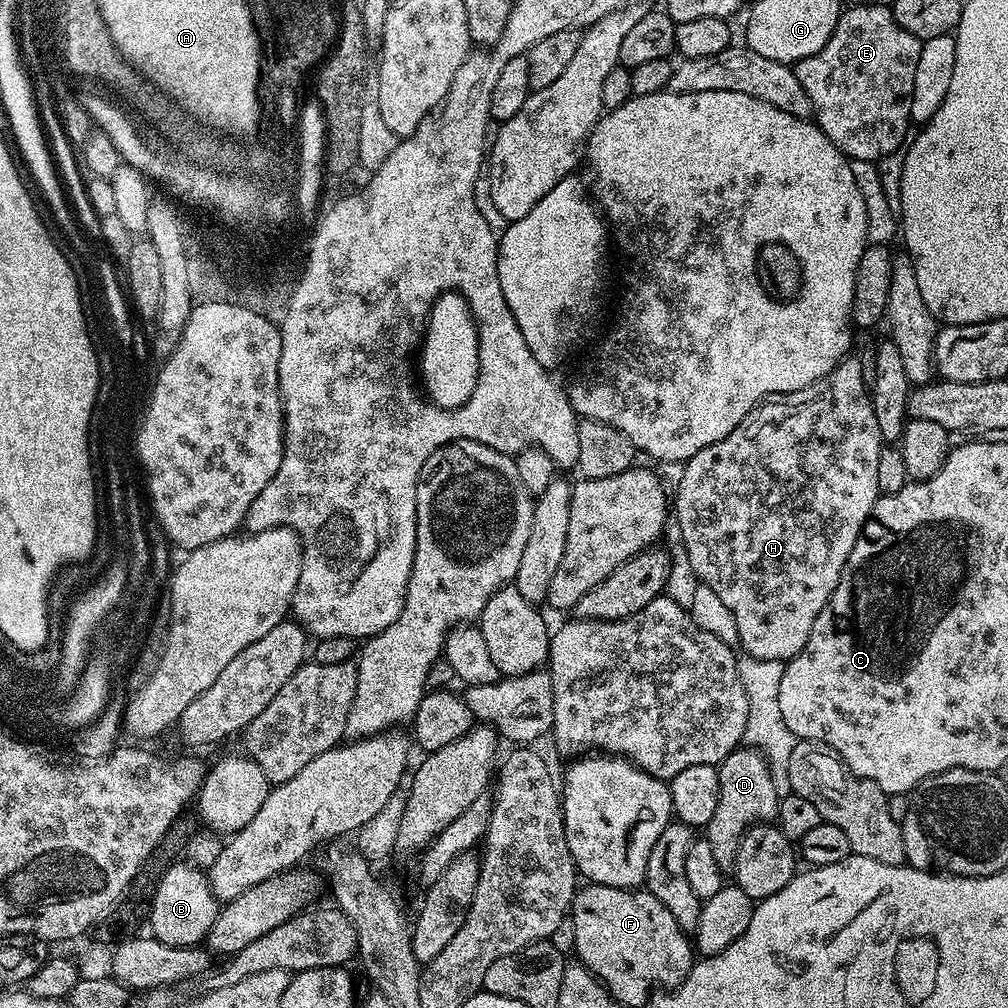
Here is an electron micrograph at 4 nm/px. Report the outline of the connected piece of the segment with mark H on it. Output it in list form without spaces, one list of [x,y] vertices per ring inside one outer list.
[[[846,358],[834,366],[830,374],[802,390],[785,392],[779,398],[769,398],[757,404],[738,426],[734,426],[734,430],[730,430],[730,434],[726,434],[726,438],[722,438],[722,442],[714,442],[714,446],[706,446],[688,459],[681,481],[674,488],[674,519],[682,526],[682,542],[686,546],[686,554],[690,554],[690,566],[694,566],[697,580],[710,586],[710,590],[722,598],[722,606],[734,614],[739,647],[759,660],[787,662],[800,653],[802,646],[806,646],[806,638],[810,638],[810,630],[814,630],[814,618],[818,618],[830,602],[850,558],[850,550],[854,550],[854,542],[860,537],[876,499],[882,494],[878,490],[878,454],[882,447],[878,418],[874,418],[870,388],[866,383],[866,364],[864,368],[862,361],[852,359]]]

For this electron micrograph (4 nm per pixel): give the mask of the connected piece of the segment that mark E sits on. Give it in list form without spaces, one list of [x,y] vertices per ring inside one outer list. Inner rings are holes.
[[[887,3],[856,4],[853,8],[845,7],[841,11],[834,26],[834,34],[830,34],[826,46],[822,46],[818,54],[802,58],[794,65],[798,82],[802,82],[806,98],[810,98],[814,123],[845,156],[853,160],[879,162],[883,156],[901,151],[909,135],[908,128],[912,119],[910,102],[914,94],[914,73],[918,67],[921,43],[917,36],[910,34],[910,30],[898,26]]]

